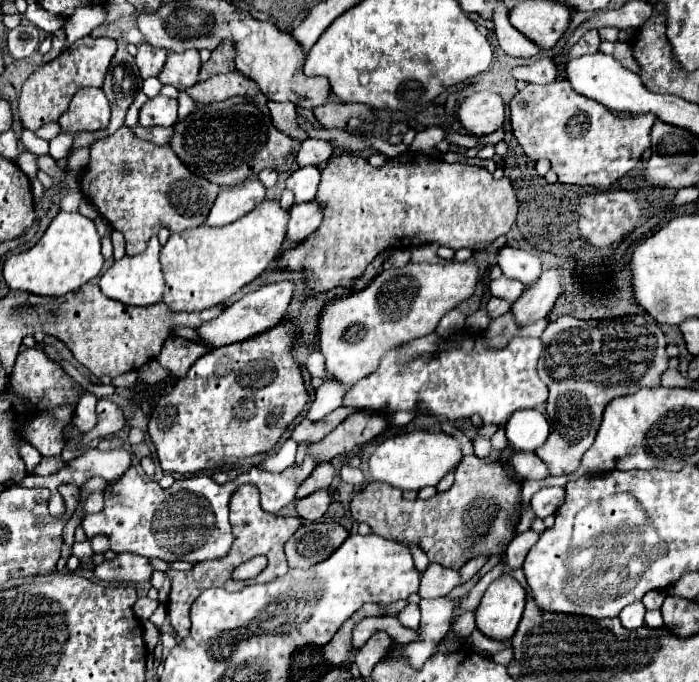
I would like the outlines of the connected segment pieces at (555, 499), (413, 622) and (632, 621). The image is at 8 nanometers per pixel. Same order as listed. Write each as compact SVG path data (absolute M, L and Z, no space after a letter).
M544 487L532 497L532 511L538 517L554 515L558 507L564 503L564 489L562 487Z
M409 603L397 616L402 626L418 630L421 620L421 614L418 605Z
M636 601L628 607L624 607L618 617L626 629L638 629L640 625L644 625L644 613L646 613L646 607L640 601Z

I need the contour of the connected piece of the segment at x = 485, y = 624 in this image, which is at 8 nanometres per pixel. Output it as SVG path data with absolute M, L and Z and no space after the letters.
M502 575L488 585L476 609L476 627L492 639L510 639L522 619L524 605L524 587L512 575Z

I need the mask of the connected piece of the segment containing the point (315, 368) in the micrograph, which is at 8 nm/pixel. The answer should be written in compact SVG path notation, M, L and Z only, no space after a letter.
M312 345L310 347L310 353L308 353L308 357L306 357L306 369L308 369L308 373L312 375L312 377L320 377L320 379L332 379L332 377L328 377L326 373L324 373L324 357L322 357L322 353L318 351L318 347L316 345Z

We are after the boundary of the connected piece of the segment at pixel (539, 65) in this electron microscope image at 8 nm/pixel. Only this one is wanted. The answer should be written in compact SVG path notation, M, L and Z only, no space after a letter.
M542 57L542 59L536 59L534 63L514 67L512 77L520 79L520 81L528 81L528 83L548 85L548 83L552 83L556 79L556 67L554 67L552 59Z

